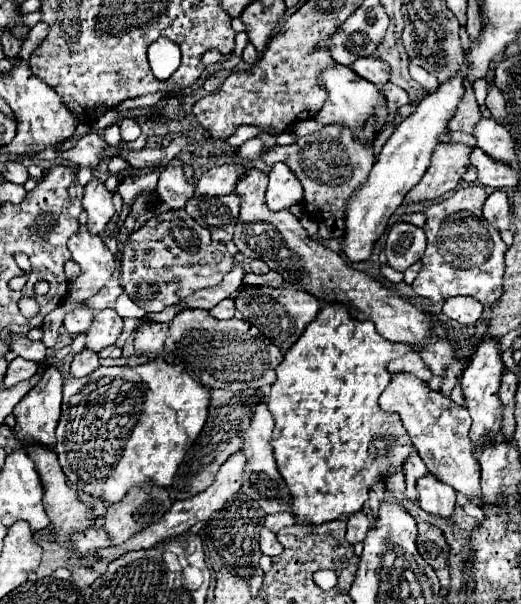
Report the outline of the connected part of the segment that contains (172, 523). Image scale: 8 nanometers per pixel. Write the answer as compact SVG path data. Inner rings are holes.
M235 452L235 456L231 456L231 458L221 466L221 470L217 472L215 482L213 482L207 490L203 490L203 492L199 492L199 494L195 494L195 496L191 496L191 498L187 498L187 500L177 500L177 502L173 502L171 510L169 510L157 524L147 526L143 532L139 532L137 536L133 536L133 538L127 540L125 544L121 544L121 546L117 546L117 548L99 548L99 550L97 550L97 552L99 552L99 558L109 562L109 560L113 560L113 558L117 558L117 556L121 556L121 554L125 554L125 552L129 552L129 550L153 548L157 542L161 542L161 540L165 540L165 538L181 536L183 532L187 532L189 528L193 528L197 522L209 520L211 514L217 512L217 510L221 510L223 504L241 488L243 468L245 468L245 456L243 456L243 452Z

